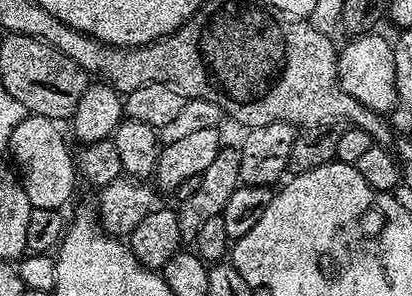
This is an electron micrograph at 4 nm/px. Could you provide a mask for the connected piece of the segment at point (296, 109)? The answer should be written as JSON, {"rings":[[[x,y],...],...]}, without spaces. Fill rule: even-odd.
{"rings":[[[294,18],[294,32],[290,32],[290,64],[286,64],[286,76],[282,76],[282,84],[278,84],[278,88],[274,88],[274,92],[270,92],[270,96],[266,96],[262,104],[254,104],[254,108],[238,108],[238,112],[234,112],[229,119],[246,124],[247,129],[259,128],[272,122],[313,126],[346,120],[342,122],[364,130],[374,139],[375,145],[389,145],[390,136],[392,137],[391,125],[379,113],[346,94],[338,84],[339,53],[332,40],[305,19]]]}

